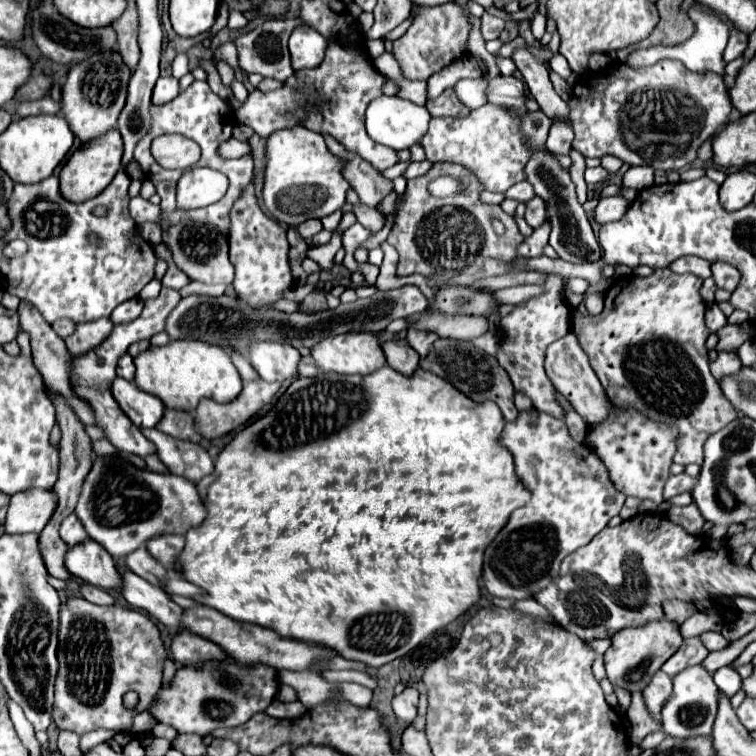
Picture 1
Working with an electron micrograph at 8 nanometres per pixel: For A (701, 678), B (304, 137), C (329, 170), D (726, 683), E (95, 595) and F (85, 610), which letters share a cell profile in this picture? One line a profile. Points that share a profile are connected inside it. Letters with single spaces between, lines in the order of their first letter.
A
B C
D
E
F

